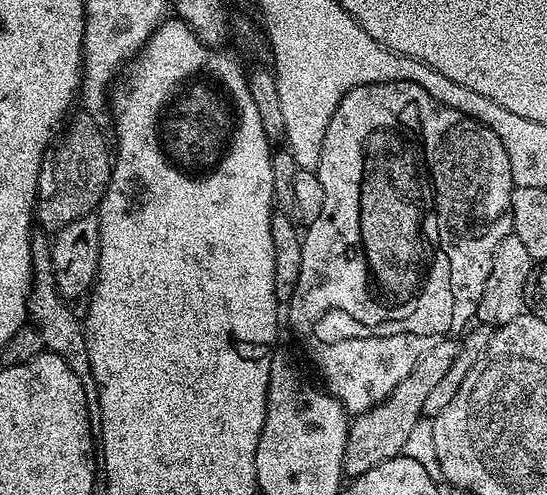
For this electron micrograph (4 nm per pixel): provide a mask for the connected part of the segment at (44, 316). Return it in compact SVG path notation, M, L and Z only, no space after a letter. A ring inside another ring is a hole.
M37 232L32 236L33 280L28 300L28 321L37 329L42 347L57 356L65 358L68 366L74 371L76 378L82 383L84 398L87 399L88 421L95 438L100 437L102 428L102 412L99 410L98 386L90 370L90 356L86 350L84 325L80 317L69 310L68 303L62 299L55 286L54 271L51 270L49 238L46 233Z

